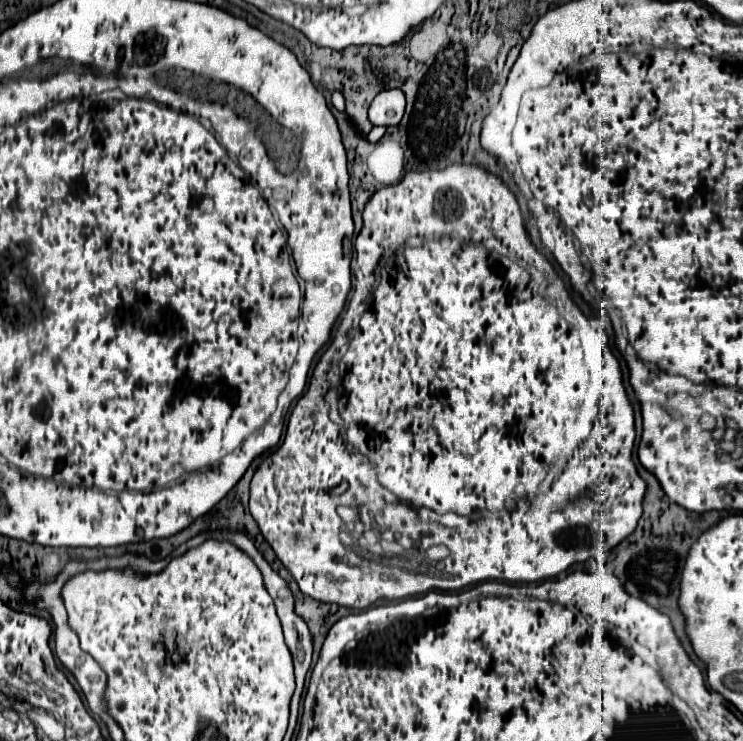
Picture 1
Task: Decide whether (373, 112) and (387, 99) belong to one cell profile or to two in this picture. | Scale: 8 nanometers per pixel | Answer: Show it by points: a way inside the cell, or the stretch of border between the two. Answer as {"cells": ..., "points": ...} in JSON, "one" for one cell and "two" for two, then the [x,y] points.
{"cells":"one","points":[[380,107]]}

